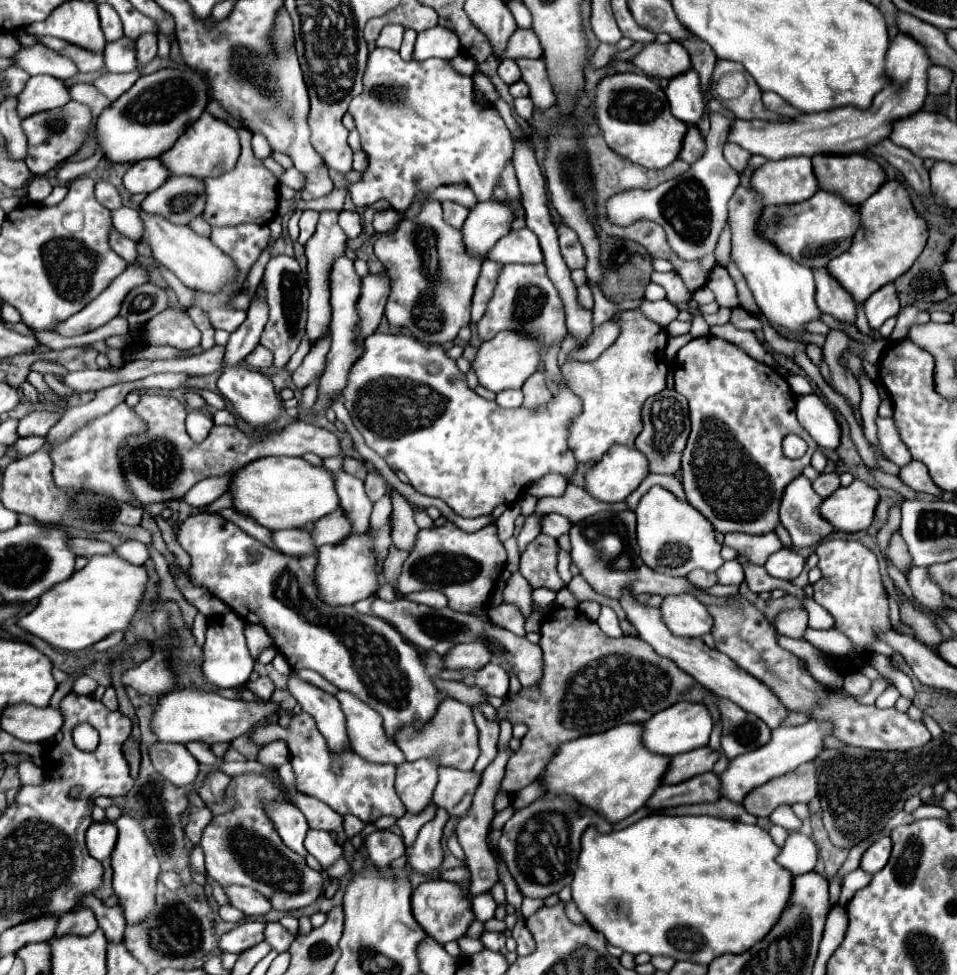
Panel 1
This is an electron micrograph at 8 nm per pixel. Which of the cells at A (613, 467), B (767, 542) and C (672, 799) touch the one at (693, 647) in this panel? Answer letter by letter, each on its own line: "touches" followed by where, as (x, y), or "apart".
A: apart
B: apart
C: apart

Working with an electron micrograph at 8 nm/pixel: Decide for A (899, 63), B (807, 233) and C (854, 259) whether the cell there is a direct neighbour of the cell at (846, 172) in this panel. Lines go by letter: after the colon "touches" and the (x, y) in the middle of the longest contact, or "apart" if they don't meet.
A: touches (836, 154)
B: touches (839, 196)
C: touches (872, 194)

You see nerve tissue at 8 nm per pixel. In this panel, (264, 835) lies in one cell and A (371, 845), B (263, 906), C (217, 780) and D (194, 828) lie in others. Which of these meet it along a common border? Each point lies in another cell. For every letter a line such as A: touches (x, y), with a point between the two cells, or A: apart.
A: apart
B: touches (252, 889)
C: touches (226, 789)
D: touches (203, 830)

